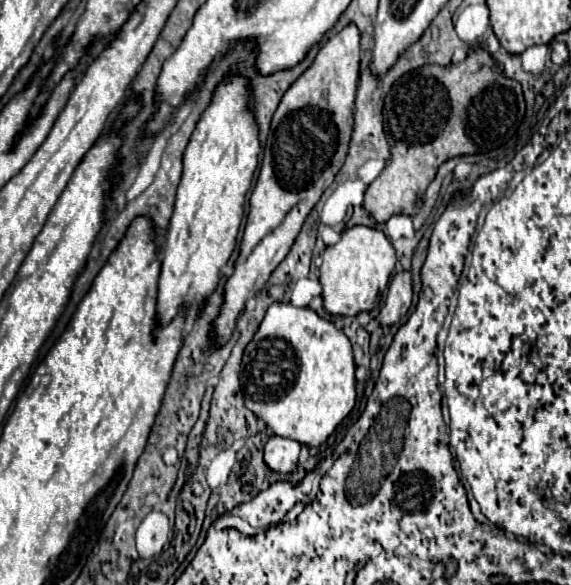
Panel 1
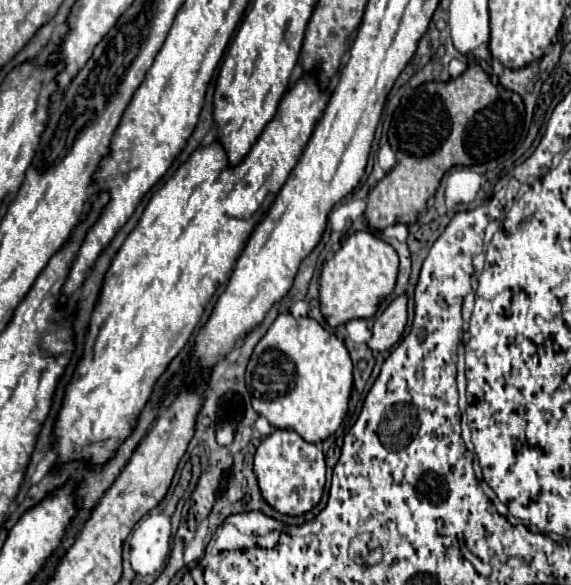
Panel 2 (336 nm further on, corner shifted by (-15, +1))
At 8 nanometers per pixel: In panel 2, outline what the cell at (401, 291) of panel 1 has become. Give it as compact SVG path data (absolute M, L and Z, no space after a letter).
M397 296L385 312L373 324L373 336L367 342L371 350L385 352L401 340L401 334L407 324L407 296Z

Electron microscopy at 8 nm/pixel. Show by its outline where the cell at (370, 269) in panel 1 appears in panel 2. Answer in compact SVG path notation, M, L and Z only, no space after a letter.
M355 232L351 234L343 246L335 252L331 260L325 262L321 272L321 314L325 316L331 328L347 324L353 318L371 318L377 310L381 300L385 300L397 280L399 270L399 256L391 244L373 236L371 232Z

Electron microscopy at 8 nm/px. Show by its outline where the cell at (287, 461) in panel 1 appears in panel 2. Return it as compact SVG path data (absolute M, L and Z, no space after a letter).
M275 430L263 438L255 452L255 474L263 498L275 510L289 516L305 514L321 500L325 488L325 456L315 444L303 440L295 430Z

